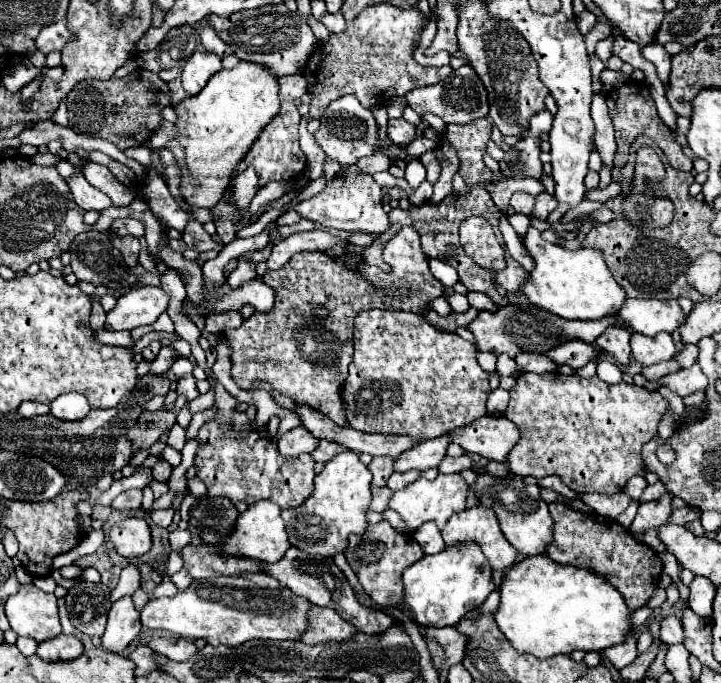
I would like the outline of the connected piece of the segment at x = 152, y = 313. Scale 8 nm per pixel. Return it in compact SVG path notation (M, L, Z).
M139 286L123 294L115 308L107 312L107 330L133 330L153 324L169 304L169 296L159 286Z

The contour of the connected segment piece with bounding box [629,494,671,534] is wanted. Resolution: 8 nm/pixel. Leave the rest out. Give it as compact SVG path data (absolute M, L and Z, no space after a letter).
M665 494L663 500L641 504L629 530L637 532L637 534L643 534L649 528L661 526L663 522L667 522L669 516L671 516L671 494Z

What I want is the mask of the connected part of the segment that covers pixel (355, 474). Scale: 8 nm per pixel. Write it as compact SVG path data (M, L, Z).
M341 452L325 470L315 476L313 494L291 512L281 512L285 522L291 546L299 546L303 552L333 558L339 552L345 552L349 534L361 534L367 530L367 510L371 500L371 472L365 464L359 462L359 454Z

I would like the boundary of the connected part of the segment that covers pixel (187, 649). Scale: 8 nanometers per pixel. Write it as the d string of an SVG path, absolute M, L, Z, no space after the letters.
M153 638L149 642L149 646L159 652L161 656L167 656L169 660L175 660L175 662L185 662L189 660L195 652L197 652L197 646L193 640L171 640L171 638Z

